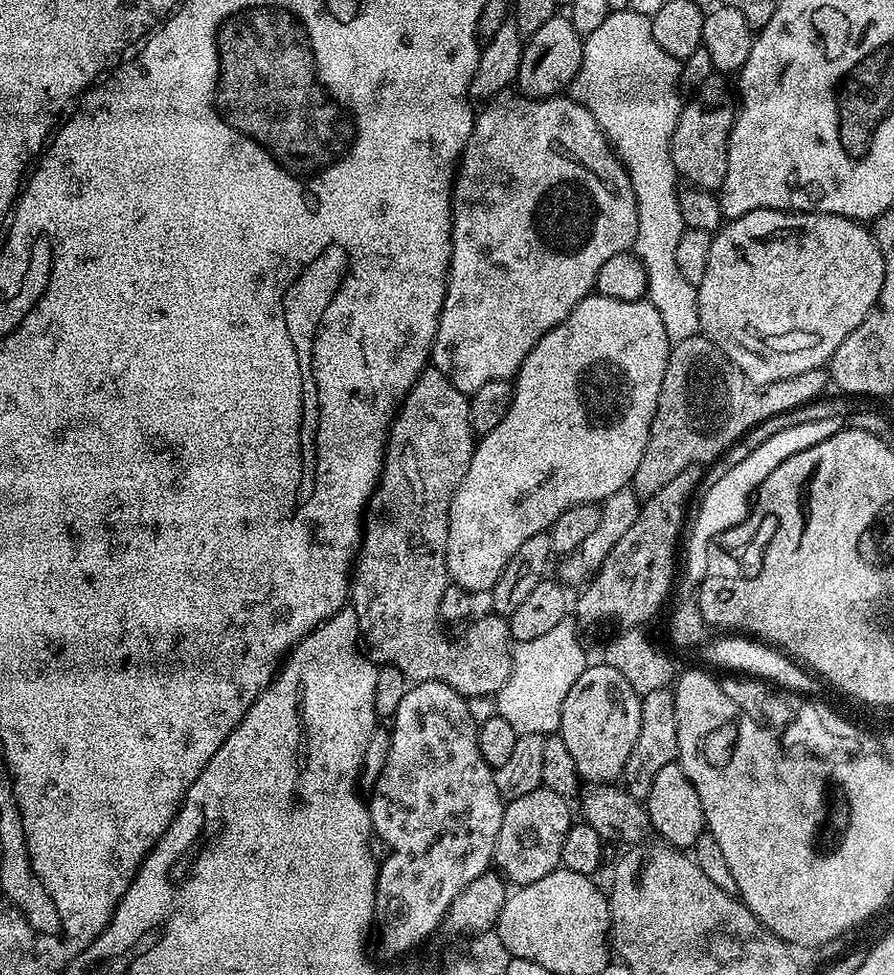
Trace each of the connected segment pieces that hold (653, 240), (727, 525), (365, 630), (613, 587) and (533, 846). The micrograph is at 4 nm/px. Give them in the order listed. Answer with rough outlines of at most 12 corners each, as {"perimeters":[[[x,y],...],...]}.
{"perimeters":[[[609,12],[571,95],[628,171],[634,255],[672,344],[700,332],[678,274],[670,142],[681,61]],[[844,416],[786,426],[699,497],[678,588],[697,595],[708,547],[748,517],[786,458],[826,442]],[[424,368],[389,425],[350,572],[377,665],[465,698],[506,686],[507,619],[444,636],[467,393]],[[686,466],[641,503],[579,589],[583,623],[647,625],[674,588],[688,499]],[[543,786],[505,803],[494,857],[505,881],[561,867],[574,823]]]}

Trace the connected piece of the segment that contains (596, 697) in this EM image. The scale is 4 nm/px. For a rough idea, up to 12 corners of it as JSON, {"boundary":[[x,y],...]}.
{"boundary":[[590,666],[559,736],[581,781],[610,784],[638,742],[641,695]]}

